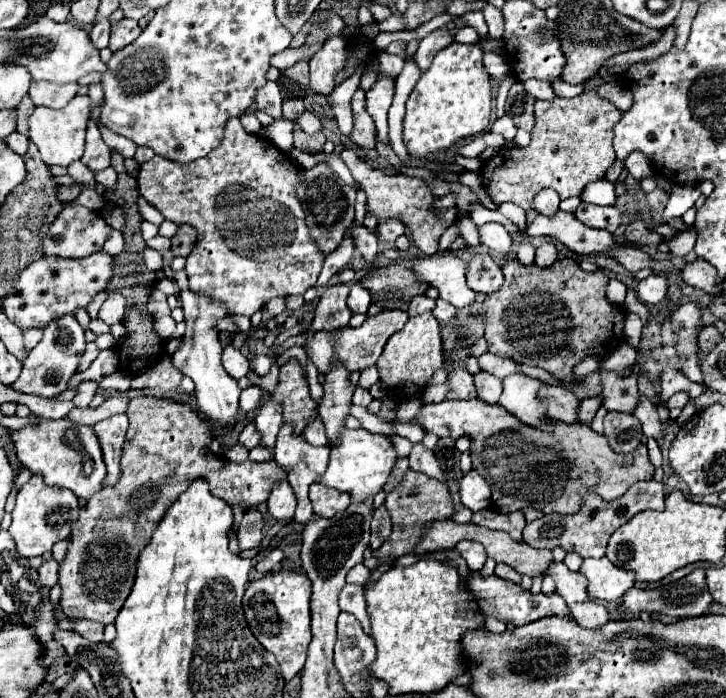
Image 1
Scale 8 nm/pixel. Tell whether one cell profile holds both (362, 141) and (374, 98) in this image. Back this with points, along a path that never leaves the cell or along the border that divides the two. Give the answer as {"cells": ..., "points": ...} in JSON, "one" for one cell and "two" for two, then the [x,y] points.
{"cells":"two","points":[[366,92],[365,109],[367,110],[367,113],[371,116],[371,119],[373,119],[373,123],[376,127],[376,136]]}

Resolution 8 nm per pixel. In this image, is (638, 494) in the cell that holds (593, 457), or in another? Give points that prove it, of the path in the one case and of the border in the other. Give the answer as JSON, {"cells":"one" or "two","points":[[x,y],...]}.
{"cells":"two","points":[[544,514],[574,515],[581,510],[583,498],[590,492],[595,492],[605,501],[614,501],[622,497],[635,483],[653,480]]}

